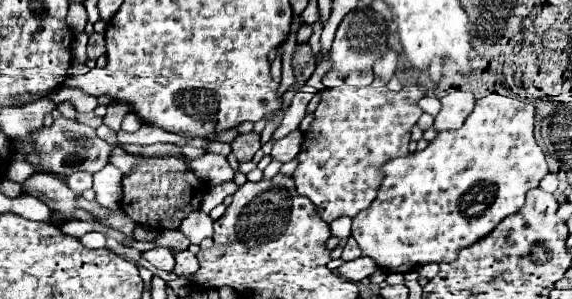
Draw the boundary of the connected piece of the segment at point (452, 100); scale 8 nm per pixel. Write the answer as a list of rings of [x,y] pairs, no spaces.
[[[453,90],[447,96],[443,96],[441,98],[441,110],[433,122],[435,132],[439,134],[445,130],[451,130],[451,132],[459,130],[467,118],[467,114],[473,110],[473,104],[475,104],[475,98],[471,92]]]

